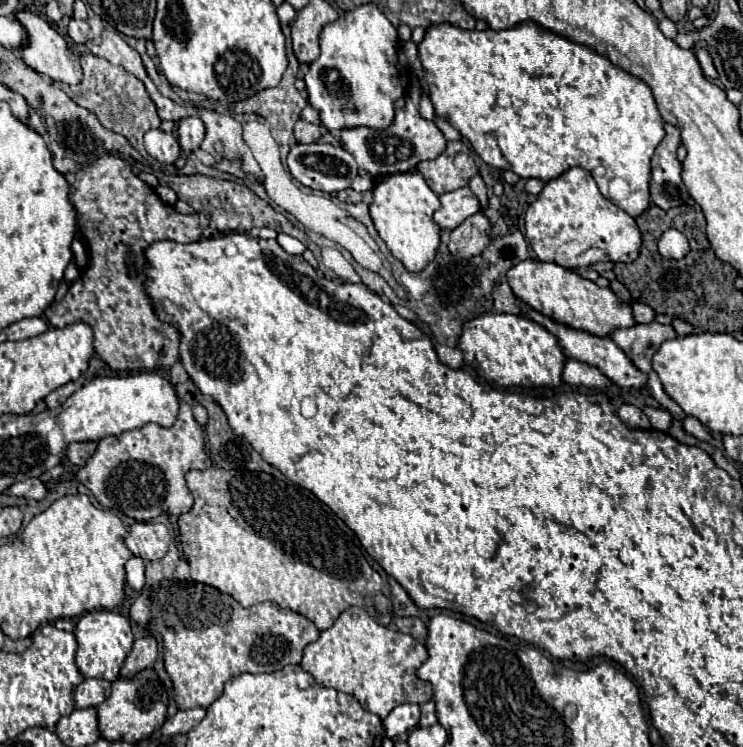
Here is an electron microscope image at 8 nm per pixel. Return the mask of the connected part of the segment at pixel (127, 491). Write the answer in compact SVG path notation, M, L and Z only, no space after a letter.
M182 403L176 423L168 429L148 423L142 429L104 437L96 453L78 471L78 479L92 491L102 507L120 511L136 521L150 521L160 515L178 517L188 513L194 505L194 497L186 487L184 475L190 469L208 467L210 457L204 449L204 431L192 417L192 407Z

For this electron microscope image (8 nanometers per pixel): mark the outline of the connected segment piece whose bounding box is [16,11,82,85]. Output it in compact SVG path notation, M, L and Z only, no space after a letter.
M20 11L16 13L16 19L20 21L20 25L24 25L26 33L28 33L28 41L20 47L20 55L24 59L24 63L44 75L48 75L54 81L62 81L62 83L70 83L76 85L82 81L82 69L80 69L80 61L78 57L68 49L68 43L62 35L58 35L48 21L44 21L42 17L30 13L30 11Z

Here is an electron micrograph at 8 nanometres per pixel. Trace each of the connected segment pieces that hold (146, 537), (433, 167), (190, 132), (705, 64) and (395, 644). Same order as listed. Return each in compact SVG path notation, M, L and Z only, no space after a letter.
M134 523L126 535L126 547L144 561L158 561L166 555L170 533L160 523Z
M448 141L446 151L436 159L418 163L418 171L434 193L448 193L468 185L478 167L464 141Z
M186 117L180 119L178 125L178 141L184 153L196 151L204 139L204 123L200 117Z
M698 49L698 51L696 51L696 57L698 57L698 63L700 63L700 67L702 67L702 73L704 73L706 77L710 77L710 79L718 79L718 73L716 73L716 69L714 69L714 63L712 63L708 51L706 51L706 49Z
M350 607L320 639L304 649L302 667L322 685L354 695L364 709L384 719L400 703L432 699L430 683L416 681L416 669L428 659L426 647L412 635L378 625L362 607Z

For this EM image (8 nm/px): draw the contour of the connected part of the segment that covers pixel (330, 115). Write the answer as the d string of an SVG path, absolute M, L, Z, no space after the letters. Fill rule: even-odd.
M376 3L346 11L322 29L320 57L310 63L304 83L310 105L320 113L328 131L358 125L384 129L394 121L394 101L405 94L403 77L407 77L398 70L397 50L397 28ZM334 83L340 83L340 89L334 89Z

